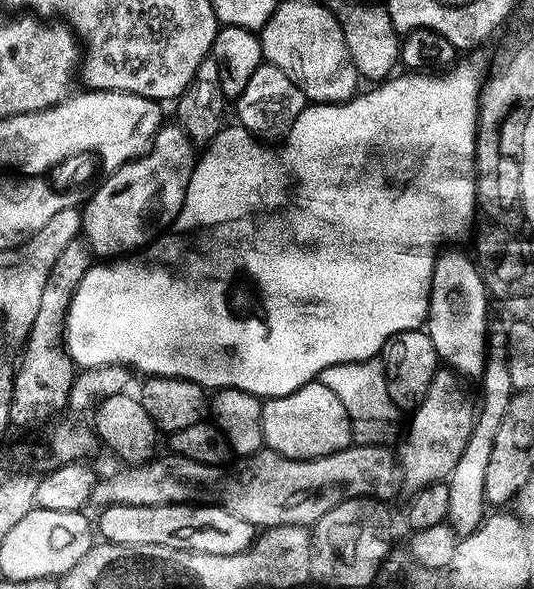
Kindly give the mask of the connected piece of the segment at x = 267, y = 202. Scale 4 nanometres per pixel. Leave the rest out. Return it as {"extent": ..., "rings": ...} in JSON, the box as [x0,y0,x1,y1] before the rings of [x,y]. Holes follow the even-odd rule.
{"extent":[65,62,485,401],"rings":[[[460,62],[458,65],[452,66],[450,69],[444,70],[443,75],[429,75],[430,73],[403,73],[405,75],[392,77],[379,87],[376,91],[371,91],[360,94],[358,97],[351,100],[350,103],[320,103],[318,105],[308,105],[301,113],[301,117],[297,117],[297,121],[291,127],[290,133],[282,140],[279,152],[265,151],[261,144],[258,143],[256,136],[248,131],[245,127],[238,125],[227,125],[223,131],[212,141],[211,146],[202,152],[201,158],[198,160],[193,177],[189,181],[189,189],[185,197],[185,205],[179,214],[179,220],[176,223],[175,230],[166,236],[167,244],[163,247],[163,252],[160,253],[159,259],[163,263],[135,263],[133,259],[123,259],[120,261],[103,261],[92,267],[91,271],[80,283],[80,287],[76,291],[76,295],[72,297],[71,308],[68,309],[65,346],[68,354],[71,355],[72,361],[76,368],[86,369],[103,366],[123,366],[130,368],[131,371],[138,373],[143,377],[158,377],[161,379],[188,379],[190,383],[197,384],[198,387],[204,389],[241,389],[247,391],[250,395],[256,395],[257,398],[264,401],[268,399],[280,399],[281,397],[289,397],[293,393],[297,393],[297,389],[301,389],[306,383],[314,383],[318,380],[319,374],[330,367],[342,367],[344,363],[365,363],[375,361],[382,356],[383,346],[386,345],[391,338],[397,333],[409,333],[410,331],[424,330],[427,321],[427,307],[431,303],[431,285],[433,281],[433,273],[435,272],[435,261],[437,256],[448,245],[455,245],[458,239],[463,239],[467,234],[472,234],[473,228],[476,226],[477,218],[475,219],[475,211],[480,210],[479,205],[479,184],[477,182],[477,156],[481,146],[478,131],[481,126],[479,117],[479,101],[483,96],[483,85],[485,75],[482,75],[477,68],[471,63]],[[296,187],[299,190],[299,207],[297,206],[286,214],[284,211],[279,211],[279,207],[292,205],[293,197],[291,190]],[[296,243],[299,248],[296,249],[295,255],[287,255],[287,247],[291,247]],[[247,279],[255,288],[250,291],[249,288],[243,287],[247,283]],[[252,295],[255,300],[252,301],[251,307],[247,303],[243,303],[243,299],[247,299]]]}

